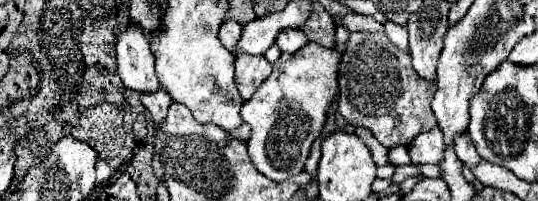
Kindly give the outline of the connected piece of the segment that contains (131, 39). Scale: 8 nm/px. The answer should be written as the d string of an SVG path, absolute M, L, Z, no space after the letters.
M135 24L123 32L115 44L117 72L129 90L151 94L161 88L155 74L155 58L151 54L147 36Z

